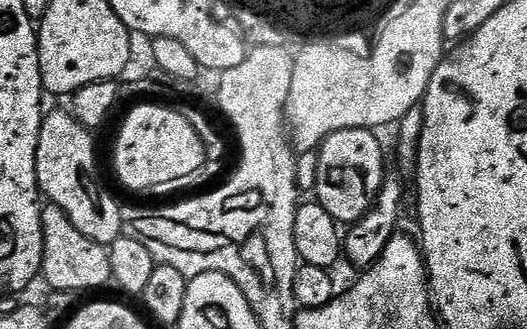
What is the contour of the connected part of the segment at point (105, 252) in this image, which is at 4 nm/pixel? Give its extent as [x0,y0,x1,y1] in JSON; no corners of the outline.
[41,204,110,291]

